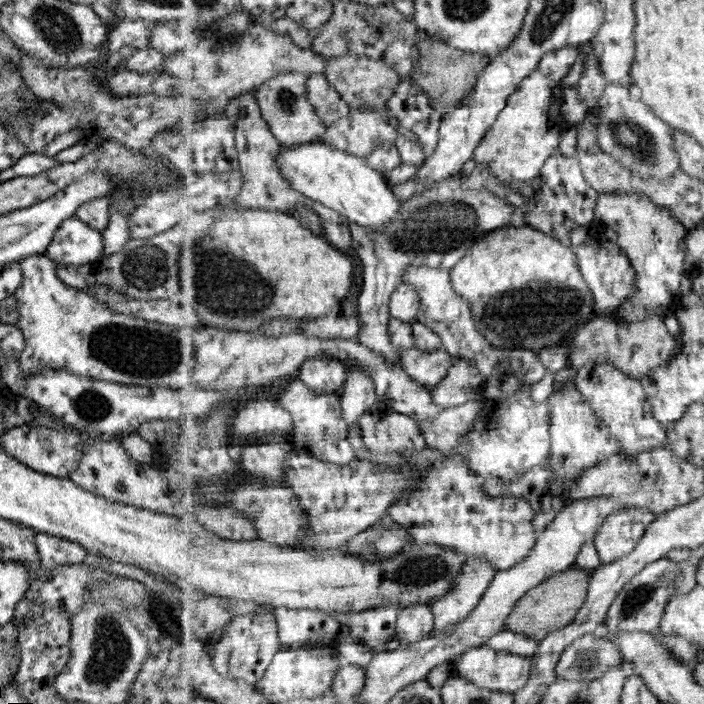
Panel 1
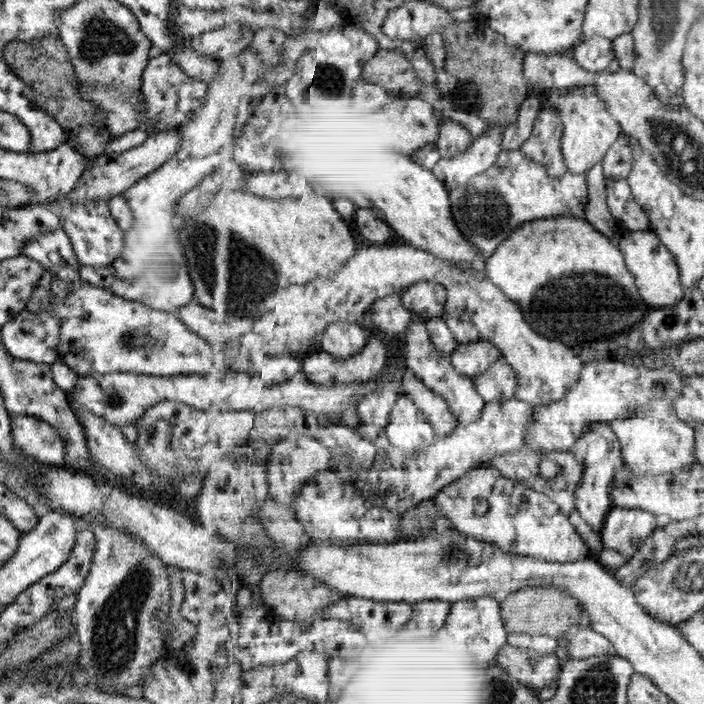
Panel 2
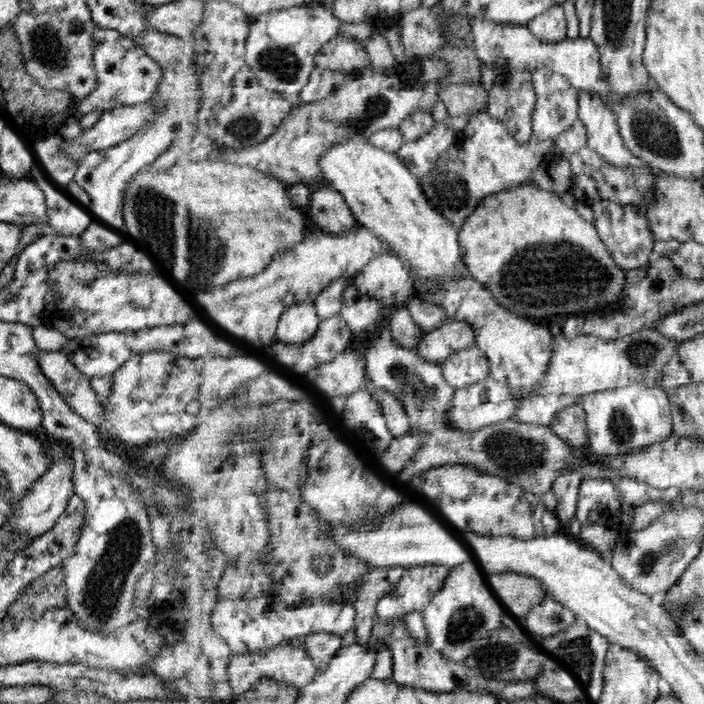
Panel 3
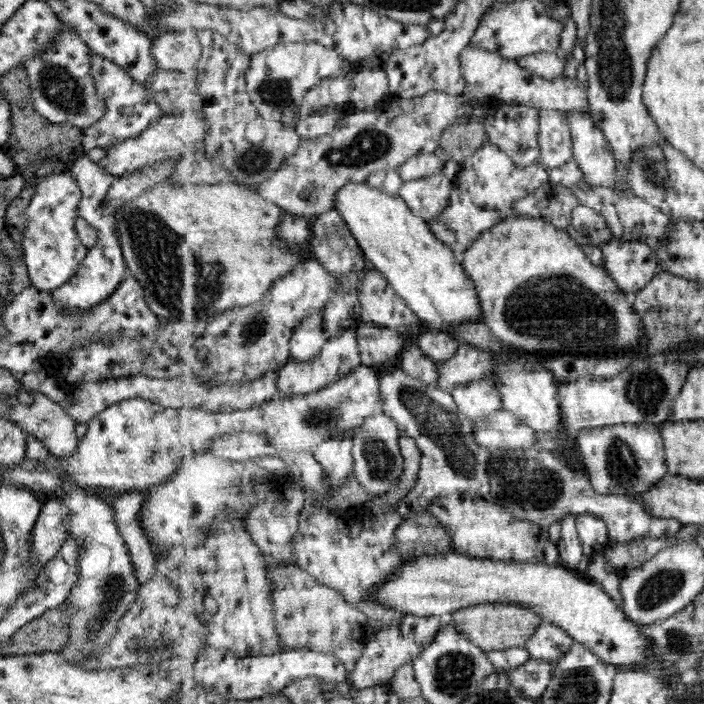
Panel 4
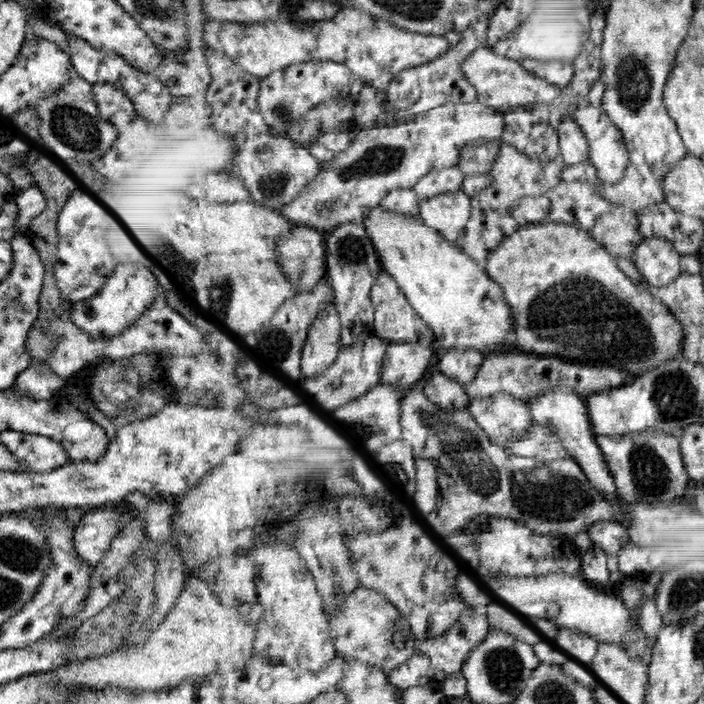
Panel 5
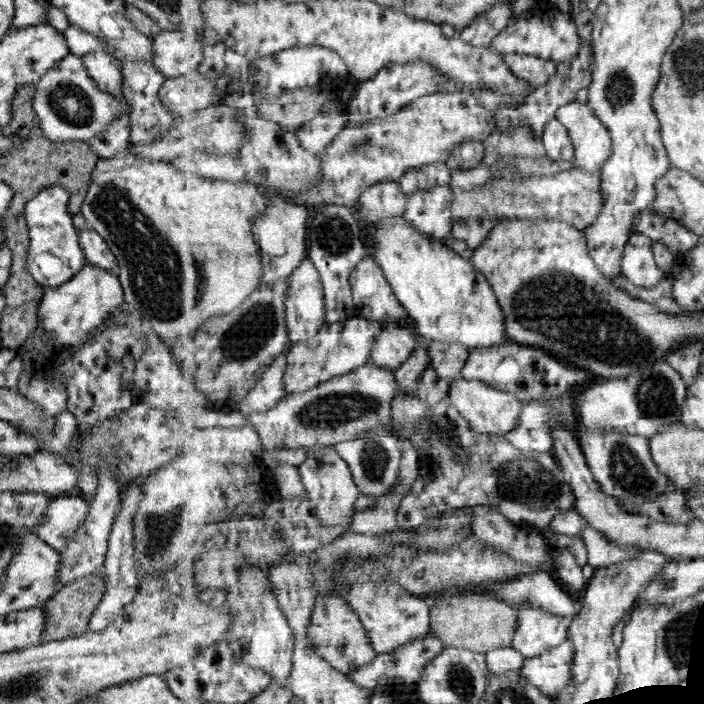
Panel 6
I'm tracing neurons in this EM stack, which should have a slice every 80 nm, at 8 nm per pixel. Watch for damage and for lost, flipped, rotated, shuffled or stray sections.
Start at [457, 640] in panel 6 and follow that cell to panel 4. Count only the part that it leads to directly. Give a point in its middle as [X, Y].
[490, 627]

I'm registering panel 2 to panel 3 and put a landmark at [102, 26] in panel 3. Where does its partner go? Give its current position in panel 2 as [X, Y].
[149, 50]

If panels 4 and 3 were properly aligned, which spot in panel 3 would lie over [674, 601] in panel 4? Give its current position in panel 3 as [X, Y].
[672, 569]

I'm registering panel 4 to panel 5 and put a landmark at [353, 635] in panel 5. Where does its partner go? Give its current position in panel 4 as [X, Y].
[310, 633]

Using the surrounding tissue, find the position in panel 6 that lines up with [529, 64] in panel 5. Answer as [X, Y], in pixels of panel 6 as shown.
[516, 58]

